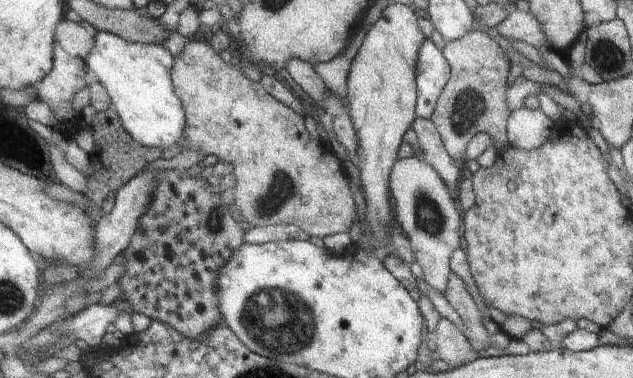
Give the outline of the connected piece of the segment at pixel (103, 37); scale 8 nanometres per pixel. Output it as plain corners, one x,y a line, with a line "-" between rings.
96,30
91,53
85,61
94,79
108,89
113,108
138,142
162,153
178,150
184,144
187,114
172,80
176,57
163,44
132,42
113,32

